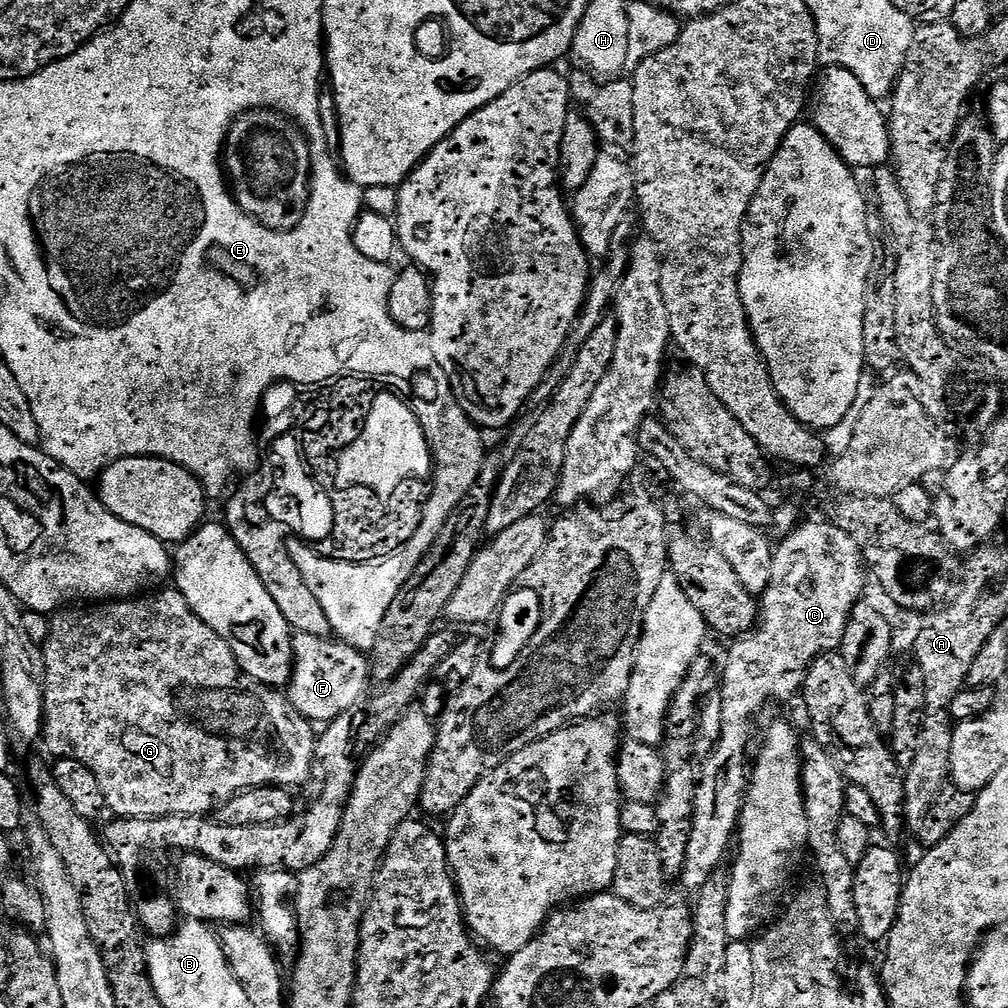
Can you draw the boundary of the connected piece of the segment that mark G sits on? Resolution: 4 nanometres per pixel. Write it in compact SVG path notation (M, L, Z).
M160 590L155 594L144 594L139 598L125 598L115 602L100 602L95 606L72 606L67 610L55 613L51 617L51 632L48 633L48 639L42 645L42 651L44 651L44 660L42 656L42 683L44 685L44 730L42 733L42 744L48 747L48 752L52 755L52 758L82 762L94 774L94 778L98 778L98 786L102 788L107 811L109 813L112 811L111 815L113 817L127 818L129 820L158 820L161 816L204 816L211 813L213 809L223 804L224 801L237 796L239 792L245 792L247 788L287 788L296 790L299 784L309 783L316 759L317 733L315 731L312 732L313 725L292 707L283 691L273 690L267 686L257 686L247 678L242 679L240 667L236 664L236 657L233 656L230 646L226 646L226 642L222 642L222 638L218 638L218 634L214 634L214 630L210 630L210 626L206 626L206 622L202 622L193 614L180 592L175 590L164 591Z

